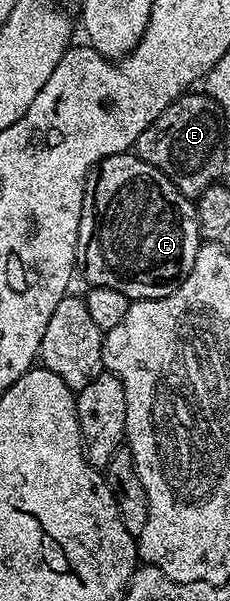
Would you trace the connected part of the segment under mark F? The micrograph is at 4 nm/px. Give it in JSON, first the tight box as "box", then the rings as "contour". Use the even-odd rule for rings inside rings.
{"box":[75,152,200,300],"contour":[[[128,152],[104,158],[98,169],[87,175],[75,261],[88,287],[113,288],[113,292],[121,292],[132,300],[164,298],[185,284],[185,276],[193,272],[193,260],[197,260],[200,245],[196,203],[181,193],[169,176],[141,160],[138,154]]]}

